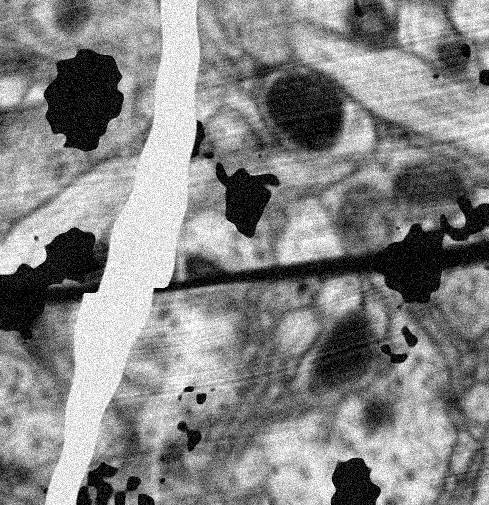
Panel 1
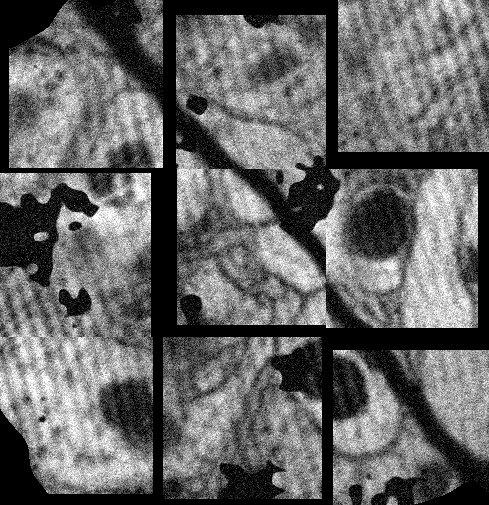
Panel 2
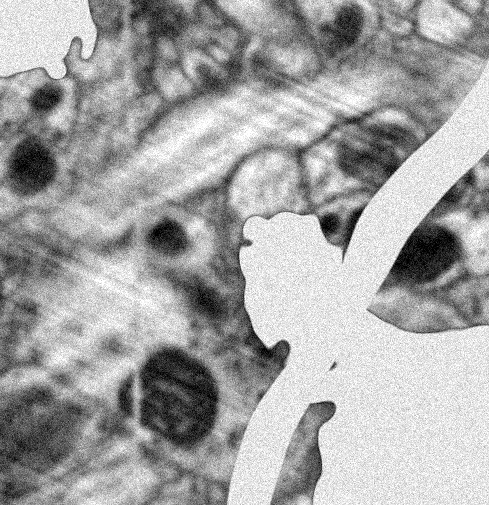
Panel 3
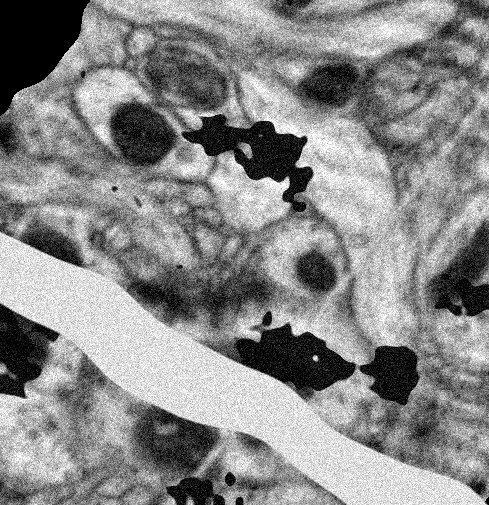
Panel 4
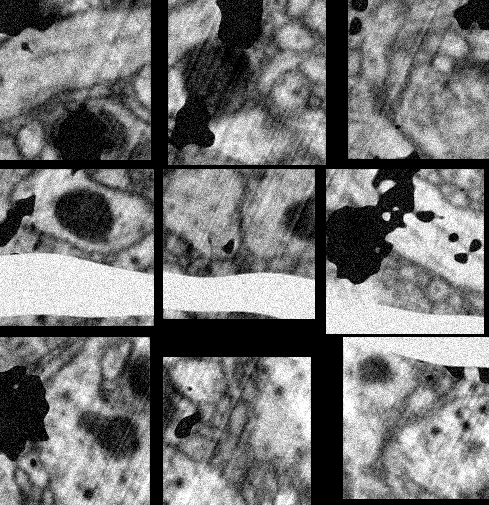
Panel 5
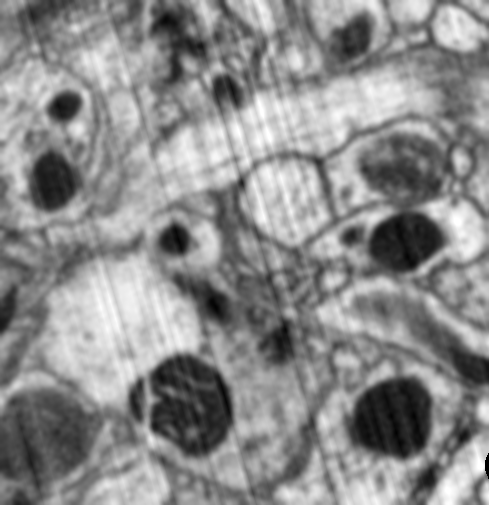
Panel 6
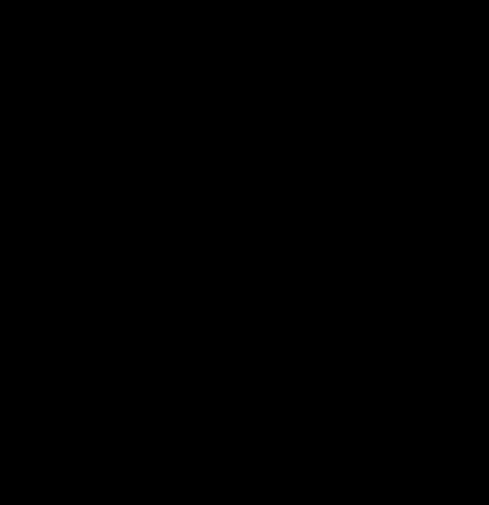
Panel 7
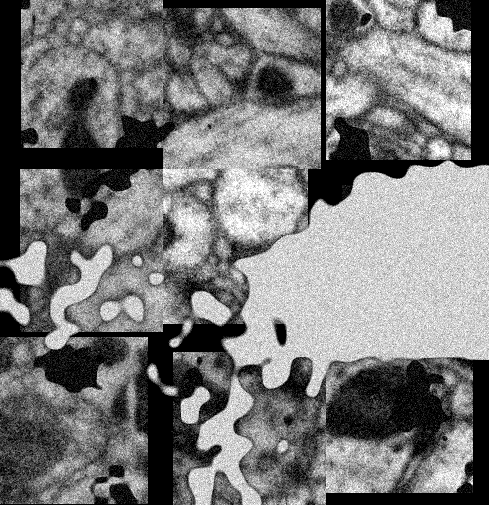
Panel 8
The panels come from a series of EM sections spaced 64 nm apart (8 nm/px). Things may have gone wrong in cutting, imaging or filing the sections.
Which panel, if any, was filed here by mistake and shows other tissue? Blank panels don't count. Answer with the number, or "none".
none

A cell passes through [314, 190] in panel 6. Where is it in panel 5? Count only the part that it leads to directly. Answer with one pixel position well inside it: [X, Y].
[200, 206]

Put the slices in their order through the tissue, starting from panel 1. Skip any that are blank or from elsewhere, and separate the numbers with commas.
1, 5, 2, 4, 8, 3, 6

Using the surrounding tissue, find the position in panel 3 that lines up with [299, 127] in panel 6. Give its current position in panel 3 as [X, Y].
[283, 118]

